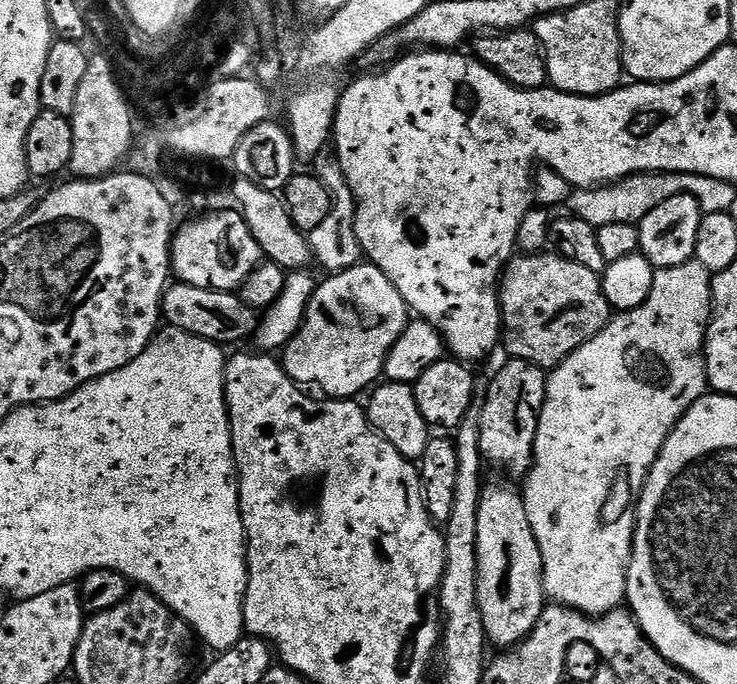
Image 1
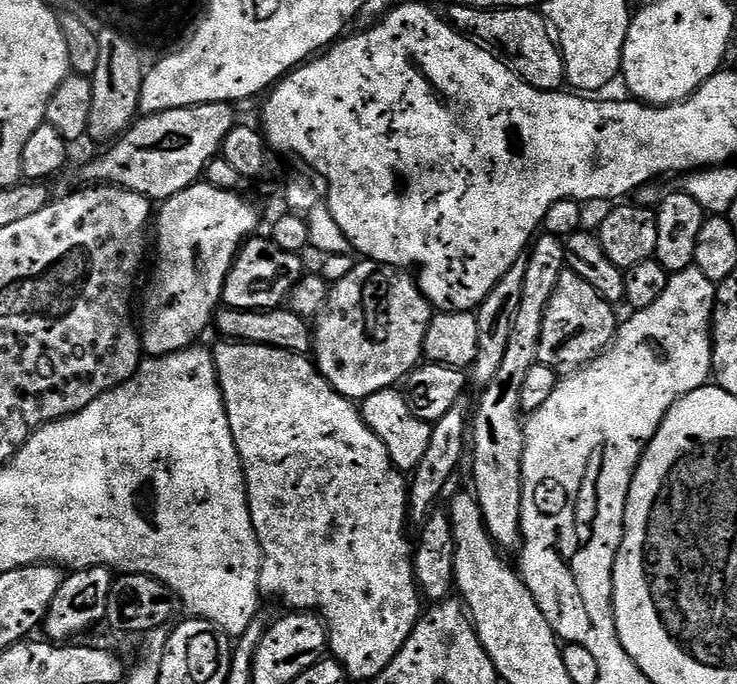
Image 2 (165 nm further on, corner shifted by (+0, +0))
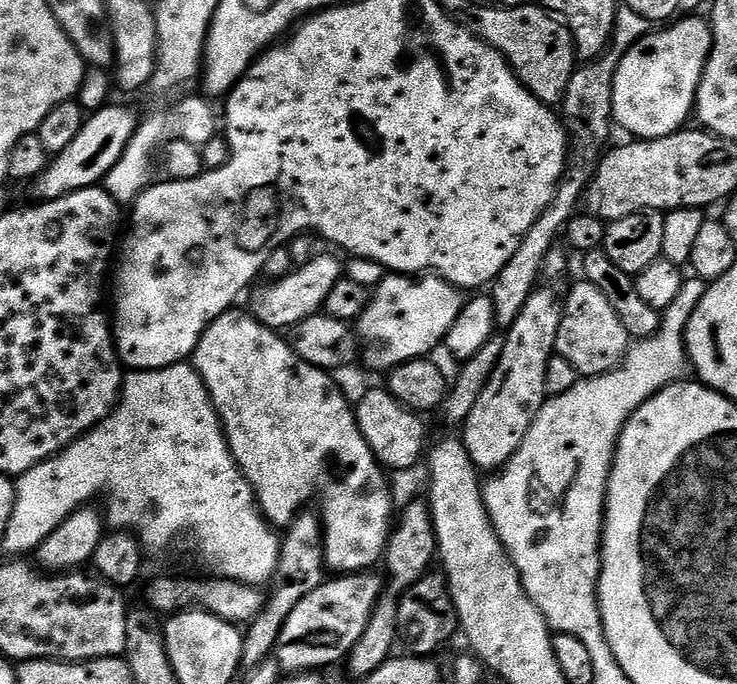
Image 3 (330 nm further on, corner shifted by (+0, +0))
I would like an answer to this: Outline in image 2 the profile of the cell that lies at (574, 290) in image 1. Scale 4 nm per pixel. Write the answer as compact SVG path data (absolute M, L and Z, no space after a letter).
M566 270L558 278L558 286L554 286L554 294L550 294L550 302L546 306L546 314L542 318L542 334L538 342L537 361L551 368L563 370L571 374L599 356L616 336L618 319L609 301L603 300L576 272Z

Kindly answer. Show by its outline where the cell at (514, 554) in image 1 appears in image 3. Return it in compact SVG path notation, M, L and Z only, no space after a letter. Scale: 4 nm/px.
M540 286L530 294L530 298L526 298L526 306L522 306L518 318L512 323L512 327L507 329L504 336L504 349L498 358L498 366L494 366L494 374L490 374L478 402L474 402L474 410L470 410L470 418L462 426L464 445L477 469L499 470L503 468L518 450L518 446L522 446L530 426L536 420L536 415L540 413L540 408L546 399L544 391L546 366L548 359L554 355L561 311L558 296L556 300L555 294L550 289Z

